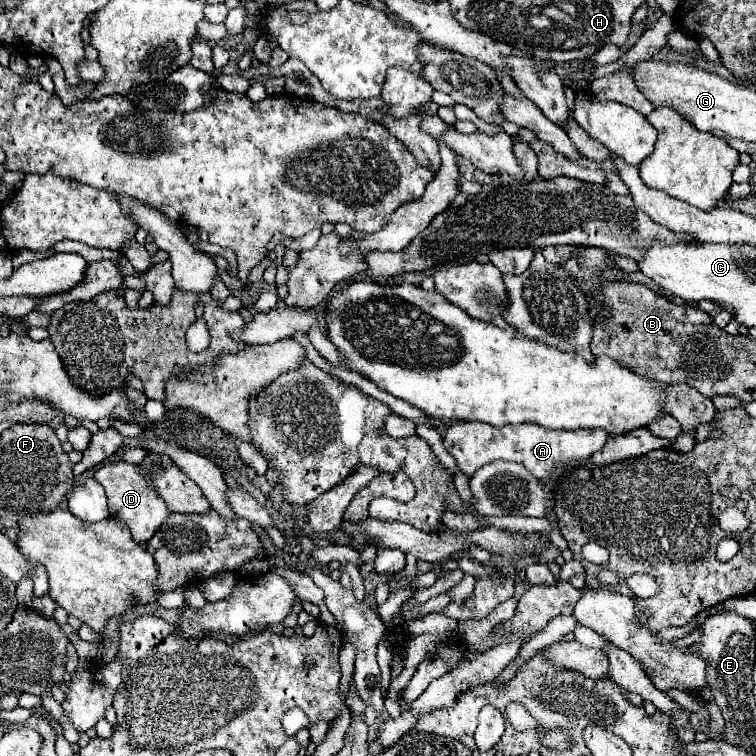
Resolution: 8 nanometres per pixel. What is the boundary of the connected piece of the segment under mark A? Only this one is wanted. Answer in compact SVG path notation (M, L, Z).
M453 422L447 432L445 432L445 438L443 438L443 444L447 448L447 452L457 460L457 466L459 470L465 474L465 476L473 476L481 466L489 464L489 462L495 462L495 460L511 460L511 462L519 462L523 464L533 476L537 476L539 480L551 480L555 476L555 472L559 468L565 468L565 466L581 466L585 464L597 450L603 448L603 444L607 442L607 434L603 430L589 430L589 428L581 428L581 430L547 430L543 426L537 426L537 424L509 424L509 426L501 426L501 428L495 428L495 426L489 426L489 424L483 424L483 422Z

